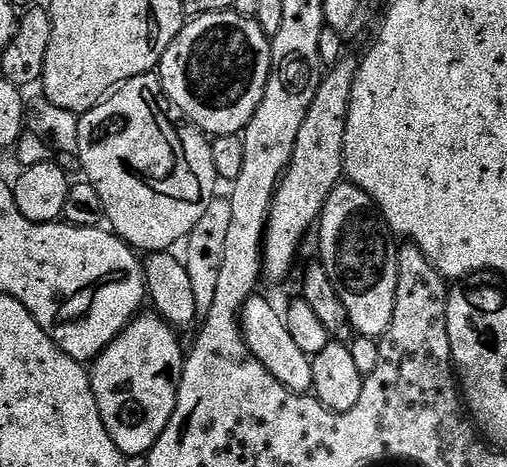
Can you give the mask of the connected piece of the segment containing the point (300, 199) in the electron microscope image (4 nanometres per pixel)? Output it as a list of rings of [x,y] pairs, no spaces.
[[[345,54],[322,75],[319,90],[315,90],[315,99],[311,101],[311,110],[307,110],[307,118],[303,118],[303,126],[299,126],[291,162],[277,186],[277,193],[273,196],[273,205],[269,211],[269,221],[265,227],[263,276],[266,281],[288,278],[309,227],[311,232],[320,221],[321,211],[331,190],[336,184],[342,183],[345,131],[358,63],[356,55],[353,57]]]

